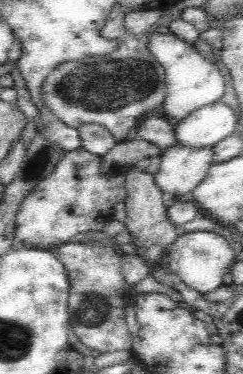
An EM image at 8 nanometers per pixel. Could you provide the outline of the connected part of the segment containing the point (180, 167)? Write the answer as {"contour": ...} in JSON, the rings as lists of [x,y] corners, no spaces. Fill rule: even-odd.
{"contour":[[[177,143],[162,151],[155,184],[169,201],[176,200],[191,193],[205,179],[214,162],[213,146],[191,148]]]}

